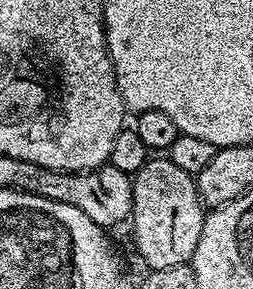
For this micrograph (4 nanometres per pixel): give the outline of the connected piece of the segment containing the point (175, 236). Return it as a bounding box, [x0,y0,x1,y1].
[133,158,206,269]

